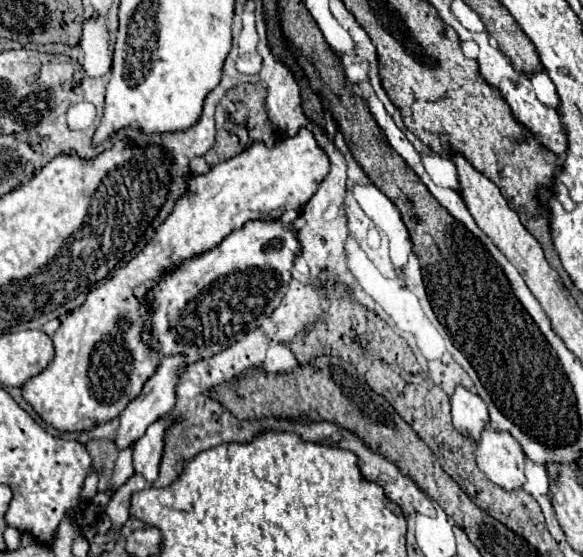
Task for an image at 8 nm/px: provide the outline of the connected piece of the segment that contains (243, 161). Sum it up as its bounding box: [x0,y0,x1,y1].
[22,129,330,433]

